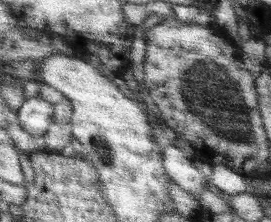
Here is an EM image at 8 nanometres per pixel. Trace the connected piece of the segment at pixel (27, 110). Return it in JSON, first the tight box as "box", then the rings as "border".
{"box":[17,96,54,135],"border":[[[36,96],[22,104],[17,111],[17,118],[24,131],[32,135],[43,135],[53,125],[54,111],[54,105]]]}

